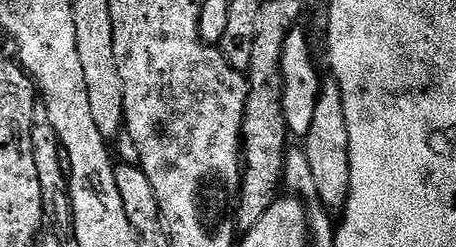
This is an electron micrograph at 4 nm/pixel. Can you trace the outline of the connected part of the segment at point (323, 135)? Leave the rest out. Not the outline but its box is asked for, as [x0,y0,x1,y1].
[304,78,350,213]

